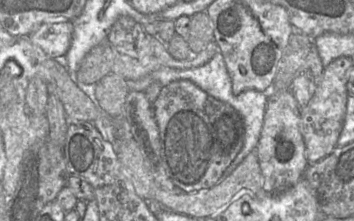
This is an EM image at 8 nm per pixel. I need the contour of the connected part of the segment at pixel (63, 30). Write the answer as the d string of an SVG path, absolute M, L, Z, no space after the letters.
M60 21L41 25L28 38L48 56L63 59L70 47L72 35L72 21Z

